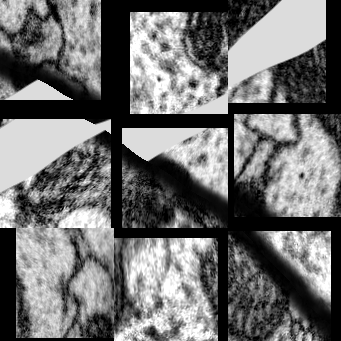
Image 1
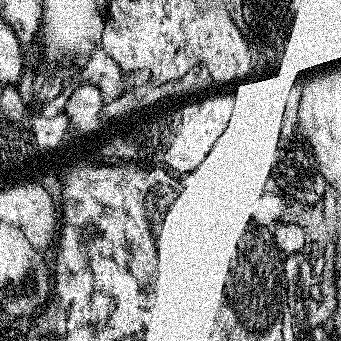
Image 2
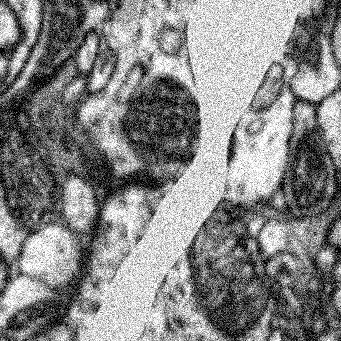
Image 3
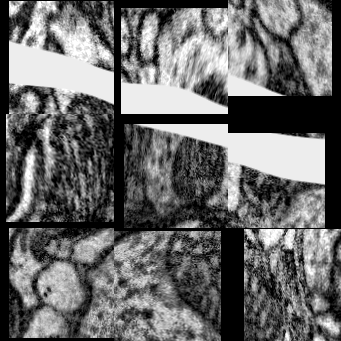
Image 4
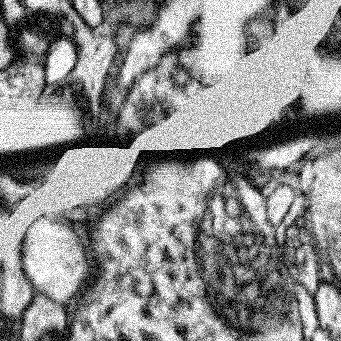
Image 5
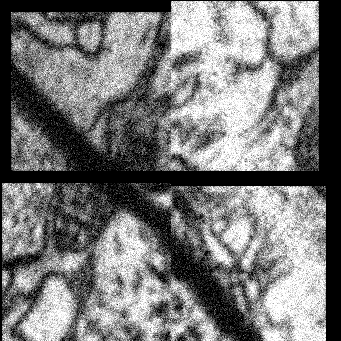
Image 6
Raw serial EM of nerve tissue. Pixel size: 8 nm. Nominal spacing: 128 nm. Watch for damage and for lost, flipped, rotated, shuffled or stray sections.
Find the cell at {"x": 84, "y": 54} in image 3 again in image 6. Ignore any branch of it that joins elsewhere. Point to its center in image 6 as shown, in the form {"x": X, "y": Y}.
{"x": 90, "y": 33}

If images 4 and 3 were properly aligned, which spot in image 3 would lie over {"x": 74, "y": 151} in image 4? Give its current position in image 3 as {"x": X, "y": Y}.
{"x": 29, "y": 129}

